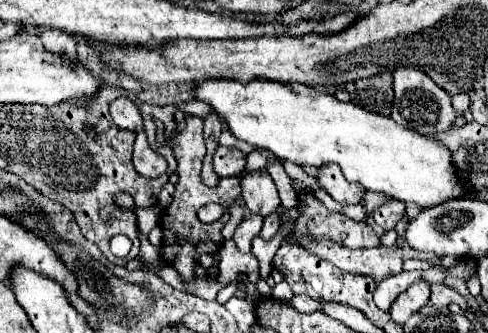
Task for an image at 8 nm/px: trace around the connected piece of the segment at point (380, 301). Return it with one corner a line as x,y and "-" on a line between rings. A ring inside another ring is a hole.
403,271
399,275
393,275
393,277
387,277
387,279
379,281
377,289
373,293
375,305
381,311
389,311
391,303
397,299
397,295
403,293
413,283
413,279
419,279
421,275
425,277
425,271

